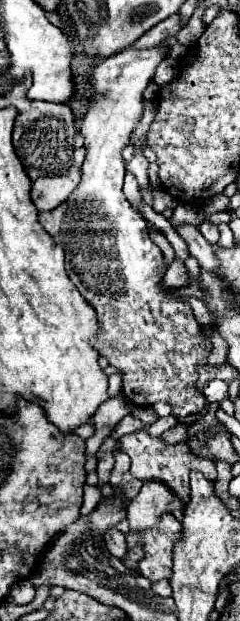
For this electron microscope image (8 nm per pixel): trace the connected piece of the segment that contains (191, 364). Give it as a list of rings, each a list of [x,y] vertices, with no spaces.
[[[156,46],[150,50],[126,48],[116,56],[106,58],[102,64],[94,68],[92,74],[92,90],[94,96],[90,100],[90,110],[86,112],[80,132],[84,134],[86,158],[80,168],[82,180],[76,190],[70,194],[66,202],[56,206],[54,210],[40,212],[38,220],[44,230],[52,236],[52,240],[64,248],[66,254],[66,272],[70,280],[76,284],[80,294],[94,306],[100,320],[100,334],[96,340],[96,348],[100,356],[104,356],[122,376],[122,394],[136,406],[152,406],[154,402],[176,402],[174,416],[184,418],[190,414],[198,414],[206,408],[204,396],[196,388],[198,368],[208,364],[208,354],[212,350],[210,340],[202,338],[202,328],[192,314],[186,298],[172,296],[166,286],[162,286],[166,262],[160,248],[150,240],[146,230],[146,220],[142,214],[132,208],[122,192],[126,164],[122,160],[122,148],[128,146],[130,134],[134,132],[140,116],[142,116],[142,92],[148,82],[154,78],[156,66],[166,58],[166,54]]]

